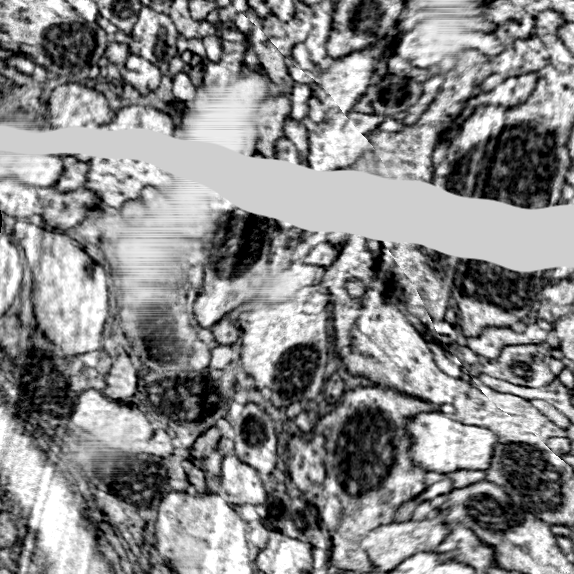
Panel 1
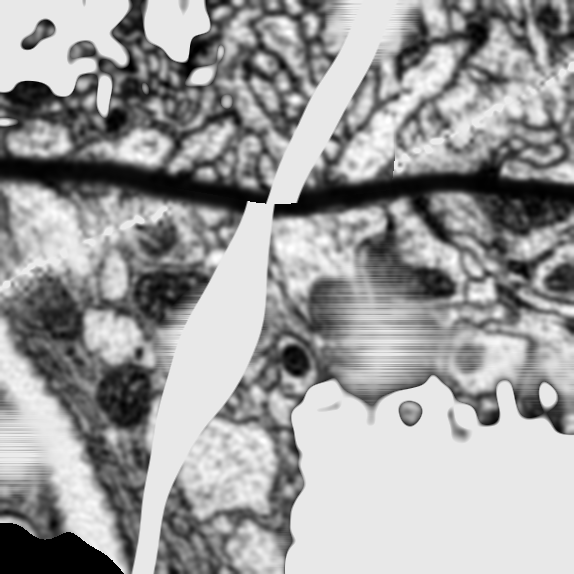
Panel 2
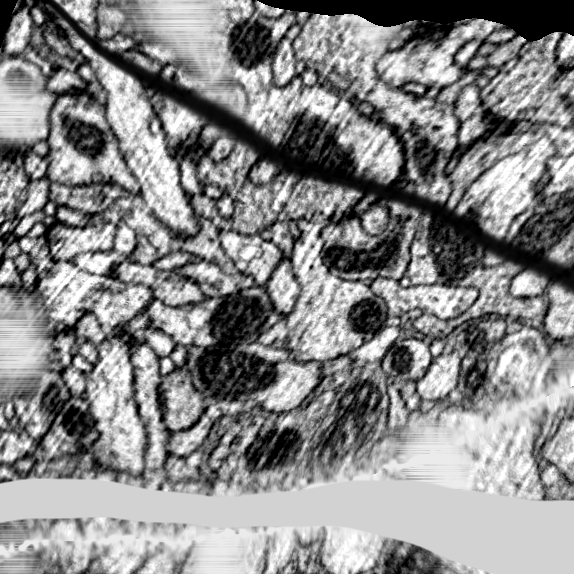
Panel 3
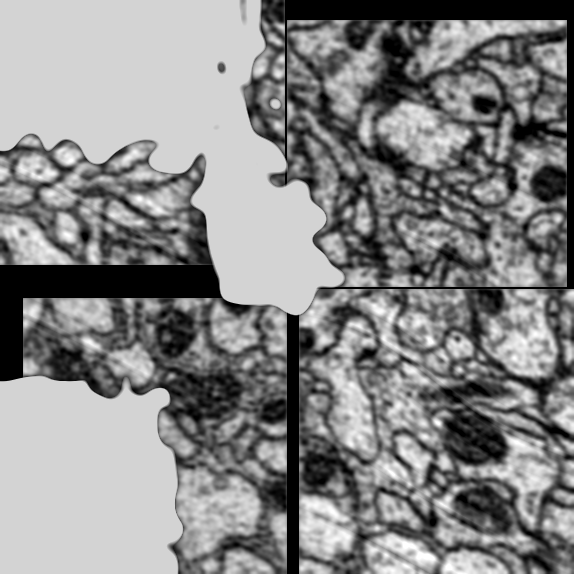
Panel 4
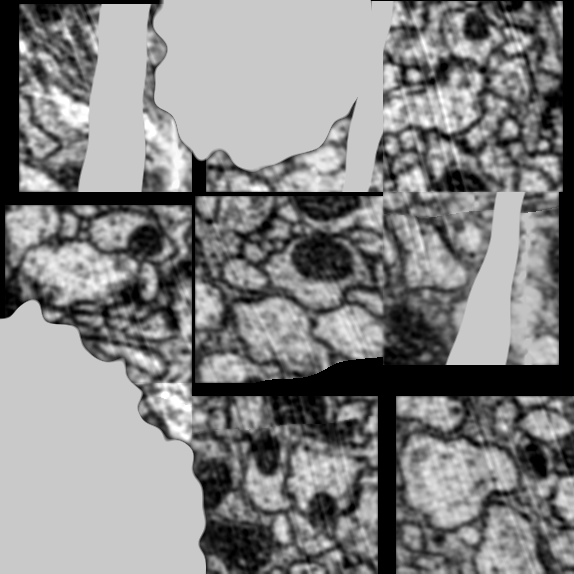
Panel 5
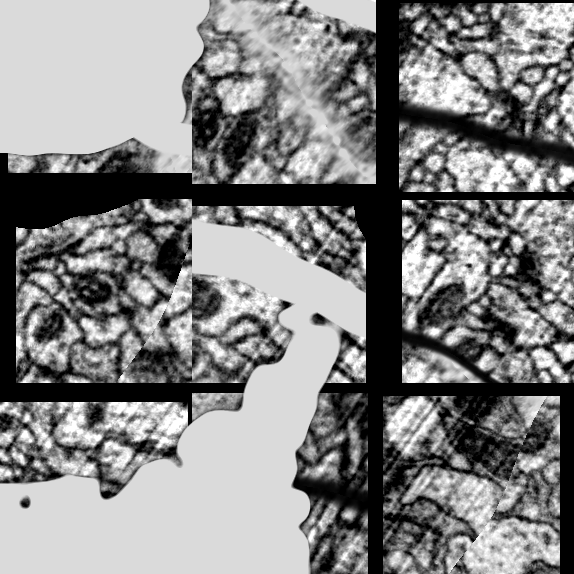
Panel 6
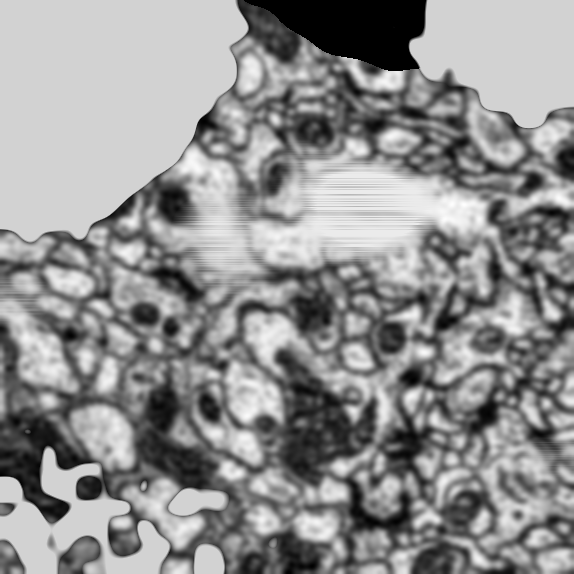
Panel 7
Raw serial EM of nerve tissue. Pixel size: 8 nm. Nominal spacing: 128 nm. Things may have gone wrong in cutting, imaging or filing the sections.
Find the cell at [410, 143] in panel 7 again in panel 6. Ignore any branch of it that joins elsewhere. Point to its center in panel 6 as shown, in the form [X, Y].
[143, 291]

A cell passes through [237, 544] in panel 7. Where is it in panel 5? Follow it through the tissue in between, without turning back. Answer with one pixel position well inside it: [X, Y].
[505, 413]

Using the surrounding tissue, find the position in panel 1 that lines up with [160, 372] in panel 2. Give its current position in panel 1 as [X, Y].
[178, 467]

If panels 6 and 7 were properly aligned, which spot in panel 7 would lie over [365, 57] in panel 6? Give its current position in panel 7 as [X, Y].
[435, 489]

